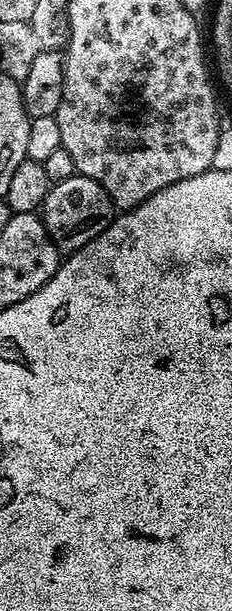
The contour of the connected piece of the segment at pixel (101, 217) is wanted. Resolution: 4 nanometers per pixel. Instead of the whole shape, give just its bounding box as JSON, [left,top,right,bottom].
[42,173,114,252]

